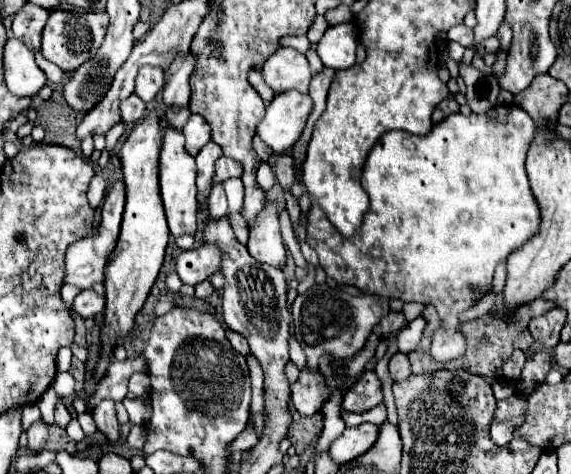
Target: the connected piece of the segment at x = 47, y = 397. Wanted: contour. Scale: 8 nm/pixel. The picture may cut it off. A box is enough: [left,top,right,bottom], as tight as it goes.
[38,387,56,425]

